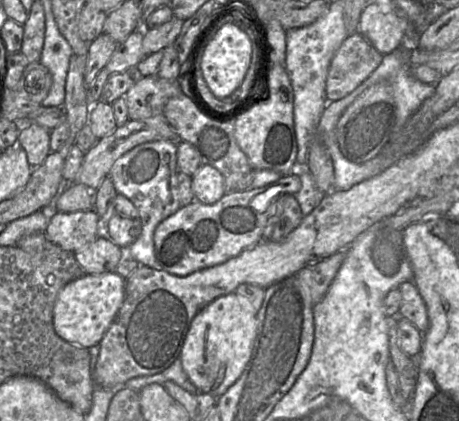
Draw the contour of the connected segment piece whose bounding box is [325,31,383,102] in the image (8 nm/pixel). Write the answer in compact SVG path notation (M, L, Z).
M359 31L349 34L328 68L327 102L340 100L352 93L378 68L382 59L383 55Z

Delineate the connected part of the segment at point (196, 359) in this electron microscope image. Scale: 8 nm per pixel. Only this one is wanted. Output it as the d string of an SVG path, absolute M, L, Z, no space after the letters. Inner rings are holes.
M235 292L216 298L195 315L178 358L198 392L218 398L238 380L254 348L256 315Z

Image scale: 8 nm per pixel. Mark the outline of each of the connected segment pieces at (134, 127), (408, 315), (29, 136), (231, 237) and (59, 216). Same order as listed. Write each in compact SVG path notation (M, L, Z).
M163 115L154 116L145 120L130 119L126 124L118 126L109 135L100 138L86 152L82 166L73 182L84 184L90 190L96 191L101 182L109 176L112 166L120 157L138 145L159 140L179 141L176 132Z
M406 281L399 285L402 300L399 316L408 319L417 329L424 334L429 327L427 308L413 281Z
M32 124L19 133L17 146L24 149L32 168L39 167L51 153L50 131L40 125Z
M283 175L277 181L260 188L225 193L212 205L194 200L164 219L155 229L155 255L162 269L172 275L187 276L193 272L222 264L253 247L262 239L267 220L276 211L277 198L295 195L301 189L300 177Z
M96 211L50 213L50 221L45 230L47 238L62 249L76 252L99 235L106 236L105 223Z

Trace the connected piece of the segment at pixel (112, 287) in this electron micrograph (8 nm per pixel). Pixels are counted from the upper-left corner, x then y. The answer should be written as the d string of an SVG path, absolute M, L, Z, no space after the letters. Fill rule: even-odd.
M117 272L84 275L65 285L53 307L53 327L63 340L85 348L99 345L125 297L125 279Z

